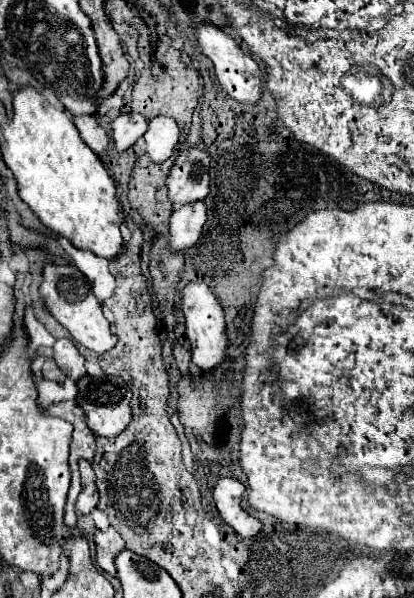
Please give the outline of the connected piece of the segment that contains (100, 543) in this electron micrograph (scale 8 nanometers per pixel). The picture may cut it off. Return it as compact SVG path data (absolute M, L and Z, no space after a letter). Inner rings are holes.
M109 527L109 529L105 529L105 531L97 529L97 531L93 533L93 537L95 537L95 547L97 547L97 565L99 565L103 571L107 571L109 575L115 577L117 571L115 571L113 561L115 561L117 553L125 547L125 541L121 539L121 535L119 535L113 527Z

